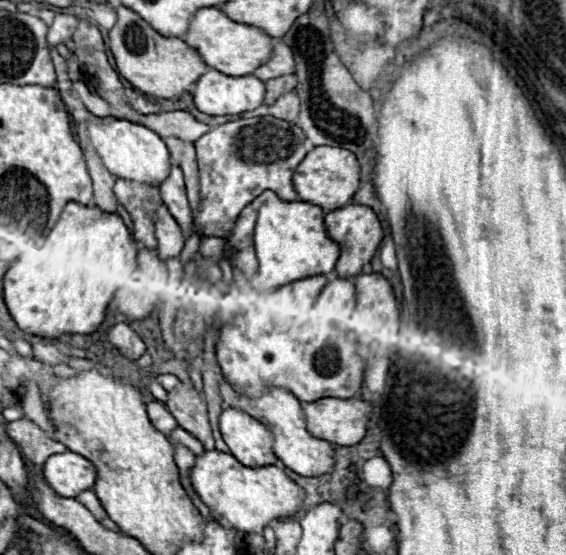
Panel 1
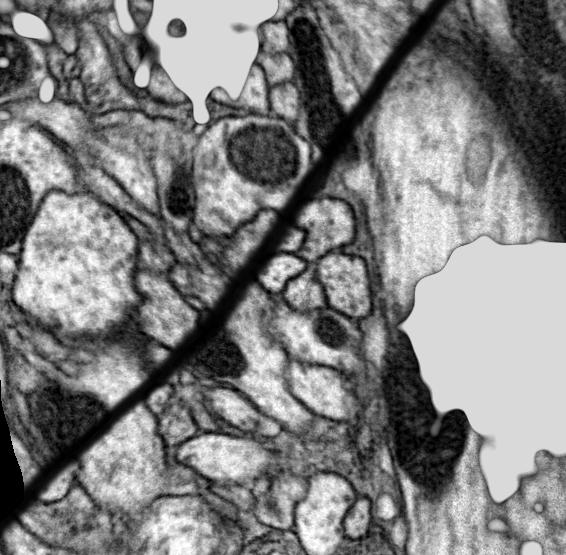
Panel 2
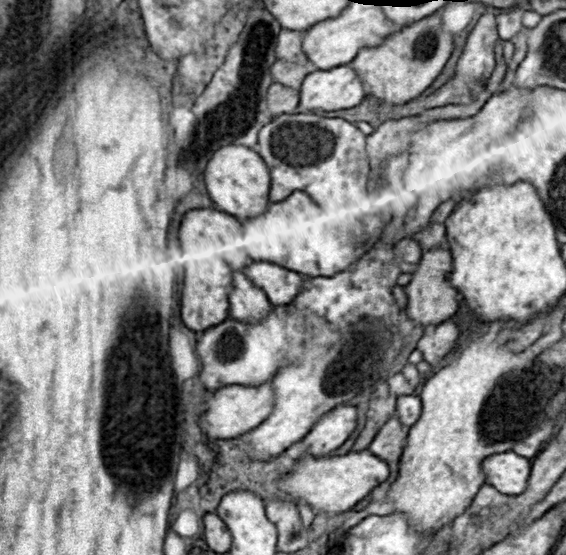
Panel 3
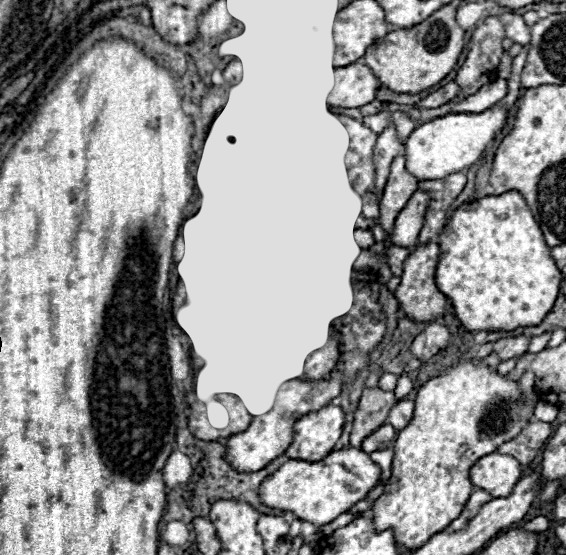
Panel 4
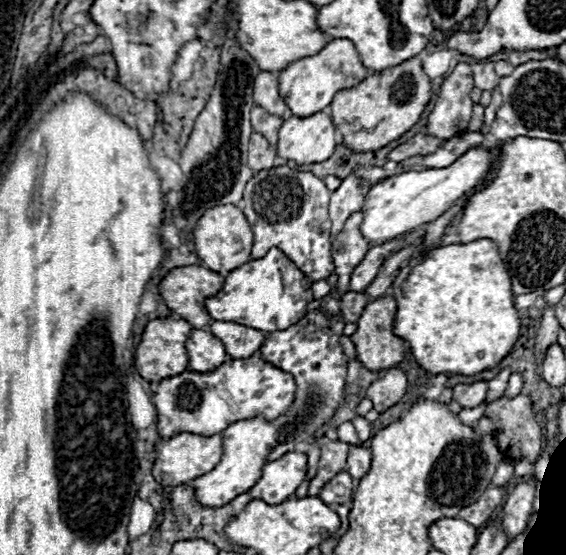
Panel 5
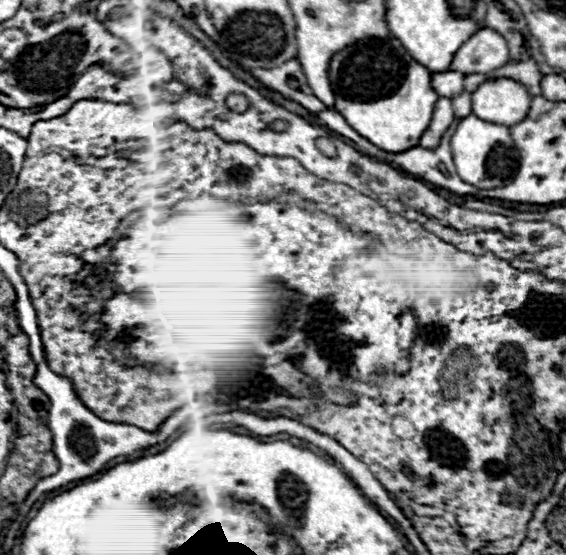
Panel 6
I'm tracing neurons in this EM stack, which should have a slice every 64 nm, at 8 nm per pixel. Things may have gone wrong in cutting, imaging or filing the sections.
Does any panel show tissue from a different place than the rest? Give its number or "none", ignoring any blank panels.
6

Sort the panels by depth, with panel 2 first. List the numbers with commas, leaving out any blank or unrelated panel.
2, 3, 5, 4, 1

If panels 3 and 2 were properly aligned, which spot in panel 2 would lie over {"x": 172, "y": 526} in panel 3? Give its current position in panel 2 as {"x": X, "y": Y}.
{"x": 399, "y": 510}

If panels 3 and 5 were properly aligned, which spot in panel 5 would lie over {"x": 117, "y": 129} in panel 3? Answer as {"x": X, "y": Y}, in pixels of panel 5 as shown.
{"x": 91, "y": 183}

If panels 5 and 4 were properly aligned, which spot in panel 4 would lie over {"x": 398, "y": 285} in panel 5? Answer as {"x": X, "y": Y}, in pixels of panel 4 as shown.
{"x": 443, "y": 235}

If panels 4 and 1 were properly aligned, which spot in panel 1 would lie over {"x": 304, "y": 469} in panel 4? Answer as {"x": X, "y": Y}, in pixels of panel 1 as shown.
{"x": 258, "y": 474}

